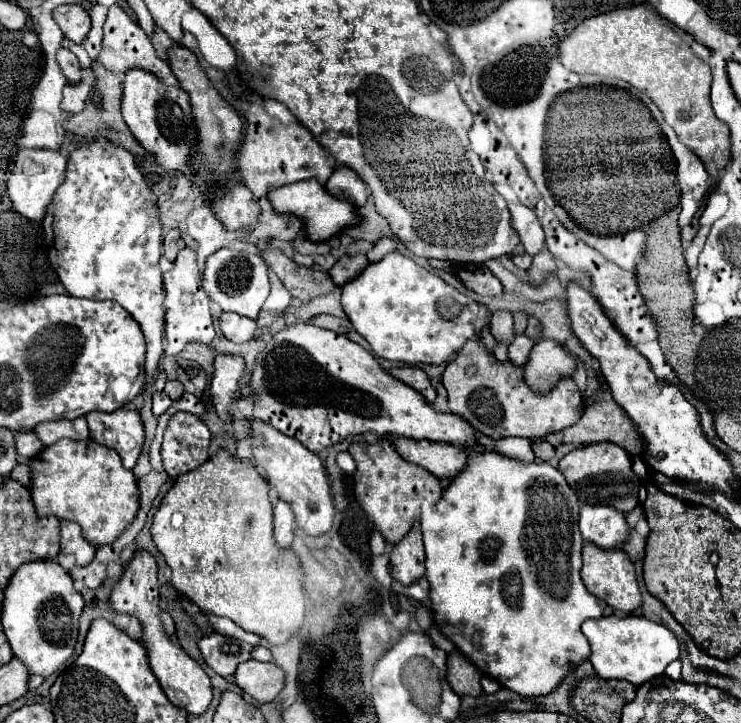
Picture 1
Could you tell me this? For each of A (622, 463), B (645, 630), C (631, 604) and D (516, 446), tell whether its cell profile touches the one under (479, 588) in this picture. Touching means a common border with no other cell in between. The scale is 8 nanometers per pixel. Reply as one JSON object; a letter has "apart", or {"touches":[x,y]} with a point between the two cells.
{"A":{"touches":[569,485]},"B":{"touches":[585,635]},"C":{"touches":[583,581]},"D":{"touches":[513,457]}}

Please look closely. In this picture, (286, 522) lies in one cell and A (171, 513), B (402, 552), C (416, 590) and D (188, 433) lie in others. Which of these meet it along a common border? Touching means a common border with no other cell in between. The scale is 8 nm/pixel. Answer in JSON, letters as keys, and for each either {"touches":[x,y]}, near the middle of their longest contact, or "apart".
{"A":{"touches":[273,530]},"B":"apart","C":"apart","D":"apart"}

